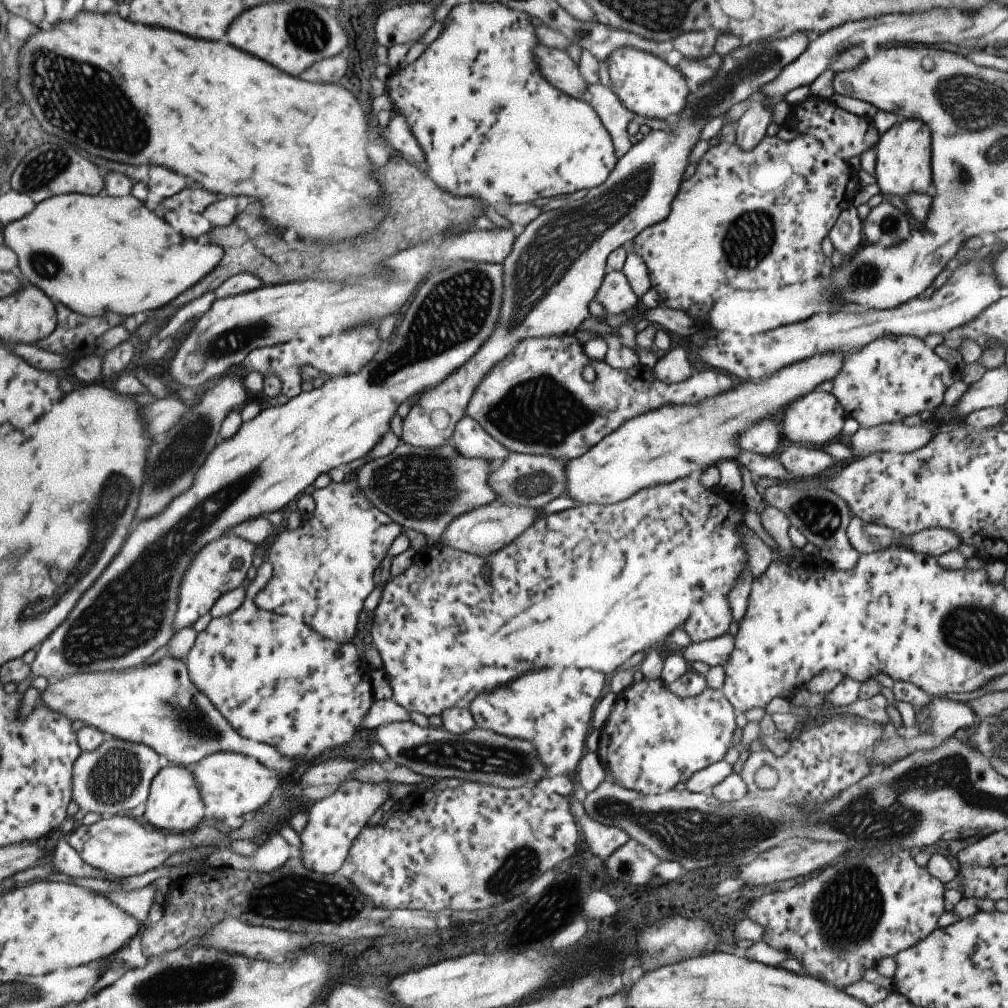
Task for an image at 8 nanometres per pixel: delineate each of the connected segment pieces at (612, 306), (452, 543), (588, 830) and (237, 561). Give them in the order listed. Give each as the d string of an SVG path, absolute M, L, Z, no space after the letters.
M611 271L604 274L601 286L594 300L599 302L605 313L601 316L619 314L632 306L639 305L638 296L631 290L627 279L621 271Z
M499 501L474 508L448 523L447 528L437 540L457 551L465 551L480 557L488 557L504 549L514 538L524 533L539 516L541 509L521 505L504 505Z
M572 796L567 797L570 811L578 828L583 832L586 844L586 854L597 856L605 860L617 847L629 840L625 833L618 828L608 827L593 820L584 810L582 804L574 800Z
M229 533L200 548L193 560L190 560L190 565L183 573L178 586L176 611L173 617L174 633L185 626L192 626L199 616L209 612L209 608L221 594L240 586L247 568L251 566L254 547L254 544Z

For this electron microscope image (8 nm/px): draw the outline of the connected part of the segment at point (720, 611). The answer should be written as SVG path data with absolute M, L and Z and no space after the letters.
M711 595L697 602L682 627L691 643L708 641L727 633L731 626L731 609L726 595Z

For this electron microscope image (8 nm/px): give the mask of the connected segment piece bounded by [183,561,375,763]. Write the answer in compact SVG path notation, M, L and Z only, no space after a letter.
M262 562L247 586L240 606L228 616L211 619L205 629L196 634L183 661L194 687L212 702L237 734L272 746L287 758L315 763L318 757L320 760L332 755L334 749L364 733L361 728L375 701L370 691L369 669L351 642L338 643L321 638L299 620L258 609L254 598L271 577L271 563Z

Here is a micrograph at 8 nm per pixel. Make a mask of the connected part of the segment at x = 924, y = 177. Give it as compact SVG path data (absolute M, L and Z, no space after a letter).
M898 119L894 125L878 136L874 146L875 172L874 178L880 188L884 200L899 203L899 198L908 196L909 193L929 193L933 191L930 175L930 132L928 126L921 119Z

